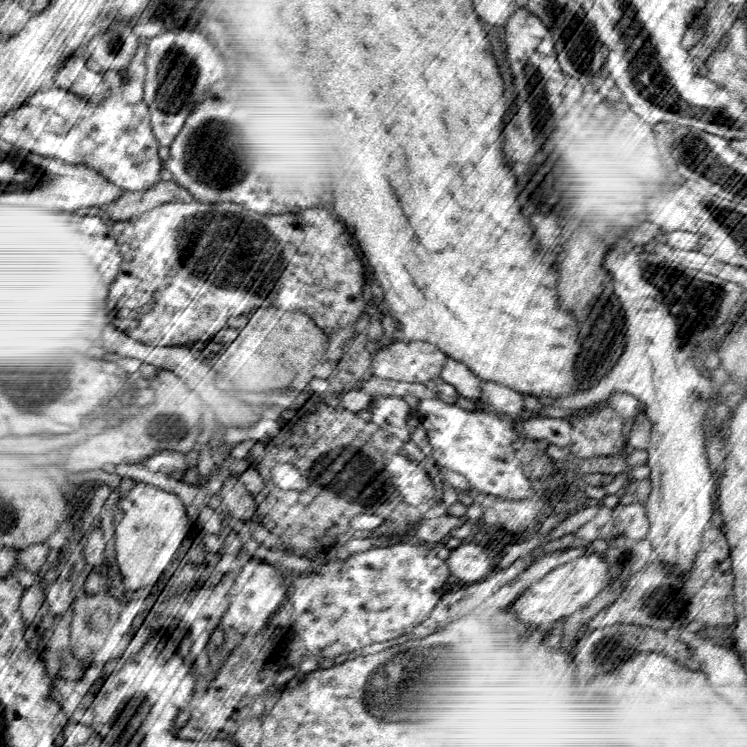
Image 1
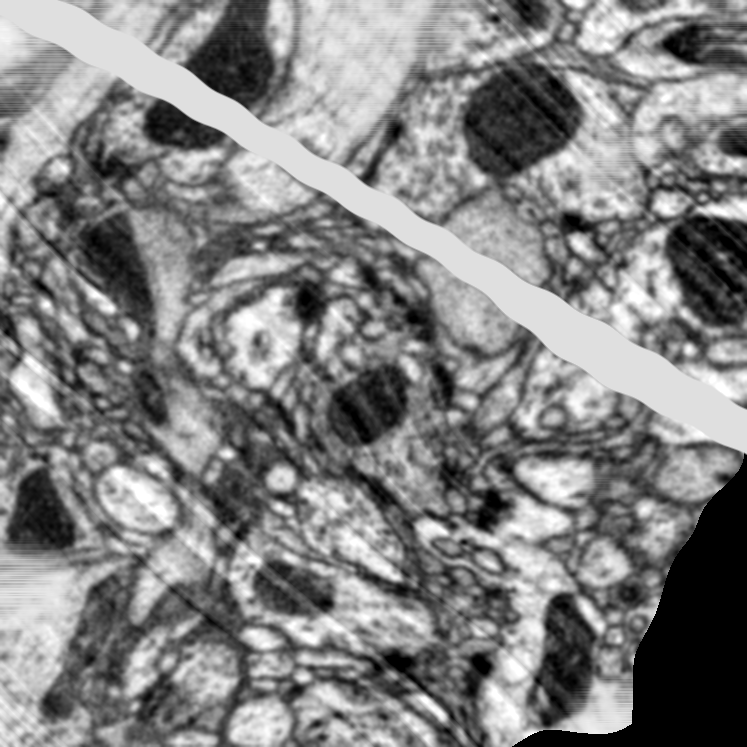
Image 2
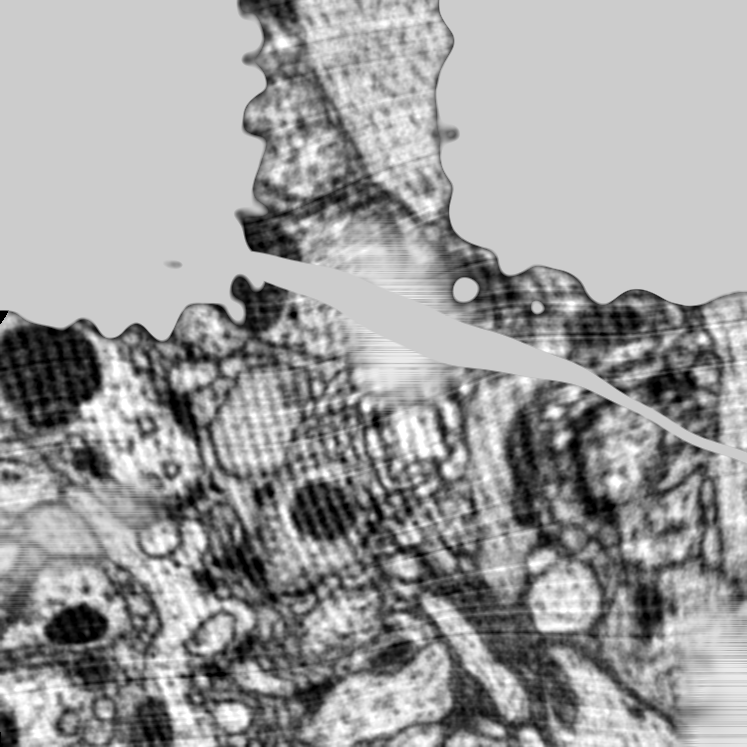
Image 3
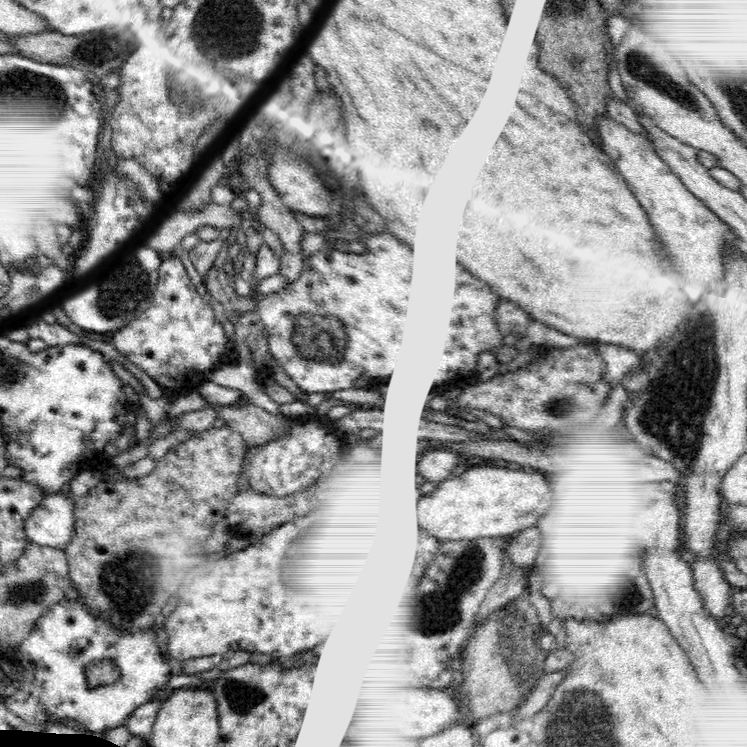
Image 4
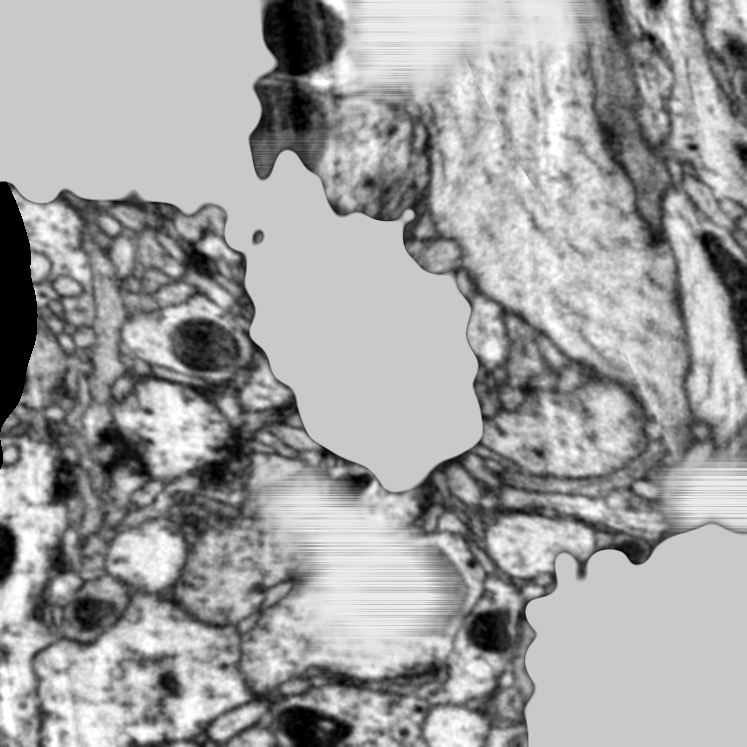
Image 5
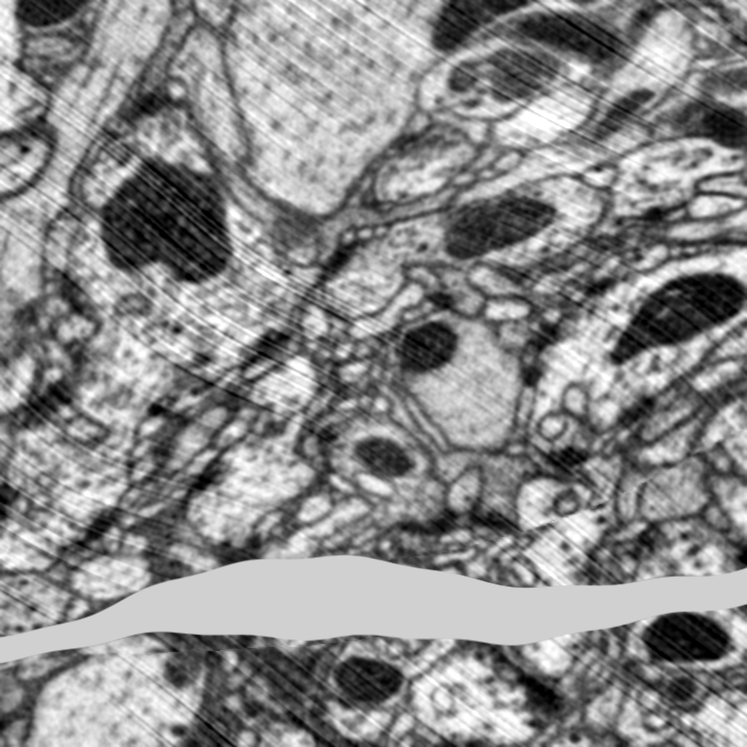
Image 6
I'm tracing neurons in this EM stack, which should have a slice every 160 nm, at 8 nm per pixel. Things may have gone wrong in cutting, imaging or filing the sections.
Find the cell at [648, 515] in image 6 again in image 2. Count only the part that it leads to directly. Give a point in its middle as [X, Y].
[694, 476]

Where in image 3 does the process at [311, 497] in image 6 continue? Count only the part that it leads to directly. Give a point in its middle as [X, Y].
[404, 566]

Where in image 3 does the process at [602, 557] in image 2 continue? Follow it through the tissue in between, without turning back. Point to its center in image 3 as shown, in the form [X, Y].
[132, 664]

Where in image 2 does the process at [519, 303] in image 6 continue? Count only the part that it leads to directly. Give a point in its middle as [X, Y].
[583, 244]

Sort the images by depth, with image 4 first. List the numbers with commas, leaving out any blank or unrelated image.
4, 5, 1, 2, 3, 6

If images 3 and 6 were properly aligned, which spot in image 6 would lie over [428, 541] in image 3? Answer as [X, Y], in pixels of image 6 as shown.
[270, 495]

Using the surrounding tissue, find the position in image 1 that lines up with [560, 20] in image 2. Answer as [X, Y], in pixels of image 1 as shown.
[188, 160]

